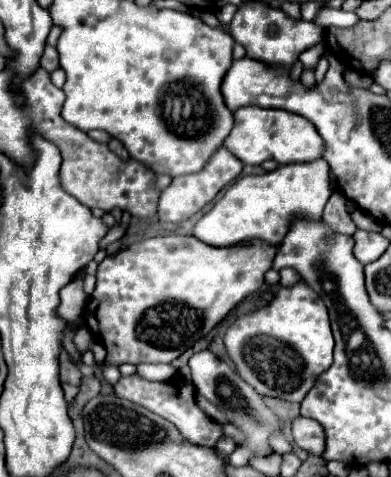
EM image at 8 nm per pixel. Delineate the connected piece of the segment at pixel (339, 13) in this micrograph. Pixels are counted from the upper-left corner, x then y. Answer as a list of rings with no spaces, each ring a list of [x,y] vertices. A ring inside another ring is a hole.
[[[320,6],[318,14],[314,18],[314,24],[322,24],[322,28],[352,28],[358,22],[358,16],[354,12],[346,12],[346,10],[334,10],[328,6]]]

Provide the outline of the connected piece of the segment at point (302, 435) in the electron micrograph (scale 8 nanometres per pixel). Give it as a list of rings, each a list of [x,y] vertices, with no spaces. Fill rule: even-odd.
[[[298,416],[292,420],[292,434],[294,434],[294,442],[308,450],[310,454],[322,456],[324,452],[324,432],[320,430],[320,424],[316,424],[316,420],[312,418],[304,418]]]

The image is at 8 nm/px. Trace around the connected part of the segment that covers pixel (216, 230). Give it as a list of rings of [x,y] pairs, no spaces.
[[[326,160],[278,166],[274,172],[258,176],[240,176],[226,190],[226,194],[198,220],[194,226],[194,236],[212,246],[232,246],[250,238],[262,238],[278,246],[290,228],[290,218],[296,214],[314,220],[320,218],[330,194],[332,186]]]

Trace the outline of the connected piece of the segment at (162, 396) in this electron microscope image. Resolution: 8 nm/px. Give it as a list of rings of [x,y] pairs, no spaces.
[[[138,374],[132,376],[122,376],[116,384],[114,384],[114,394],[124,398],[124,400],[132,400],[138,406],[144,406],[148,410],[152,410],[154,414],[166,418],[168,422],[172,422],[180,434],[188,440],[194,442],[198,446],[206,446],[206,448],[214,448],[216,442],[222,436],[222,424],[212,420],[196,402],[196,392],[194,386],[190,382],[184,382],[174,378],[174,380],[166,380],[166,382],[148,382],[144,378],[140,378]]]

